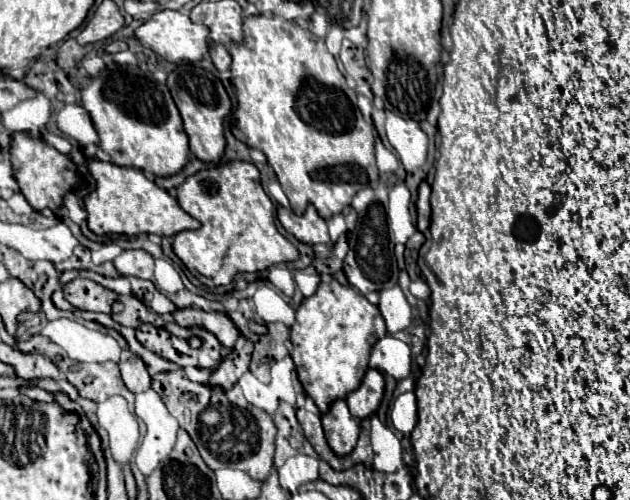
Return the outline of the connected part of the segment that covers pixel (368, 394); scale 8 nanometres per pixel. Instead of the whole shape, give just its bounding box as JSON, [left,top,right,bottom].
[345,369,385,419]

